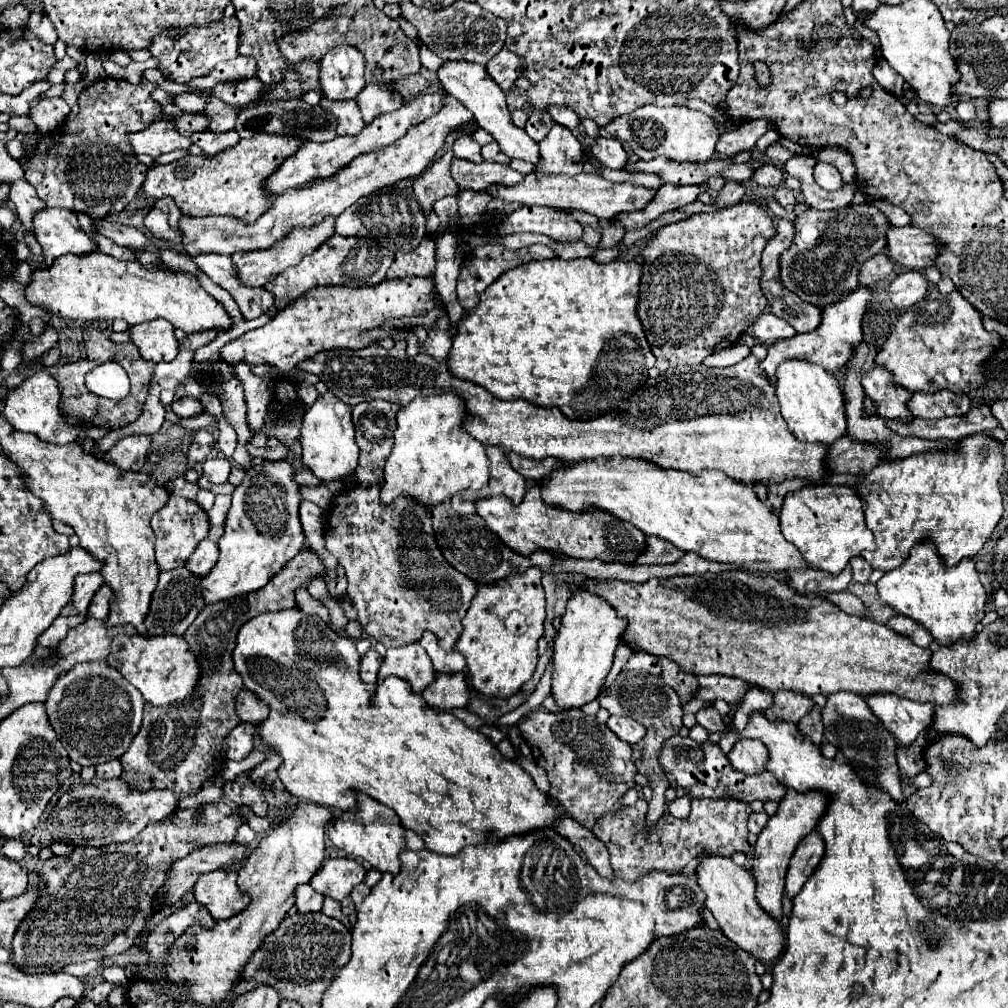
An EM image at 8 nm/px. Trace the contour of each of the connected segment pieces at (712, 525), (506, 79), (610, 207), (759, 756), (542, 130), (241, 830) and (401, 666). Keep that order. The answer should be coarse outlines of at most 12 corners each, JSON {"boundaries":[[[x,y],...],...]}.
{"boundaries":[[[639,458],[541,480],[543,500],[601,508],[683,552],[807,570],[749,484]],[[503,48],[485,68],[507,92],[521,76],[521,58]],[[527,174],[491,198],[613,218],[655,190],[593,174]],[[739,738],[727,754],[729,764],[745,774],[765,770],[767,748]],[[547,110],[533,112],[525,132],[541,142],[553,126]],[[247,823],[237,829],[235,842],[248,847],[257,836]],[[421,644],[387,650],[379,682],[407,680],[415,692],[433,682],[435,670]]]}

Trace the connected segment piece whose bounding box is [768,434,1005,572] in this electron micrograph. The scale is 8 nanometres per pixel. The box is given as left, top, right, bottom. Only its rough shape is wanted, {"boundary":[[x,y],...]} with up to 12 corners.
{"boundary":[[961,438],[881,462],[856,486],[883,572],[921,538],[955,566],[983,548],[1003,516],[1003,442]]}

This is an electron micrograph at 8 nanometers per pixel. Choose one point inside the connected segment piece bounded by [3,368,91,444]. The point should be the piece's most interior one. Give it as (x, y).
(35, 406)

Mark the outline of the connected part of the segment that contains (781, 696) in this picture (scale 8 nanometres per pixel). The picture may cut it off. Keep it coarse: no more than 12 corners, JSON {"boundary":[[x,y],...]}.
{"boundary":[[779,690],[765,716],[799,722],[815,702]]}

